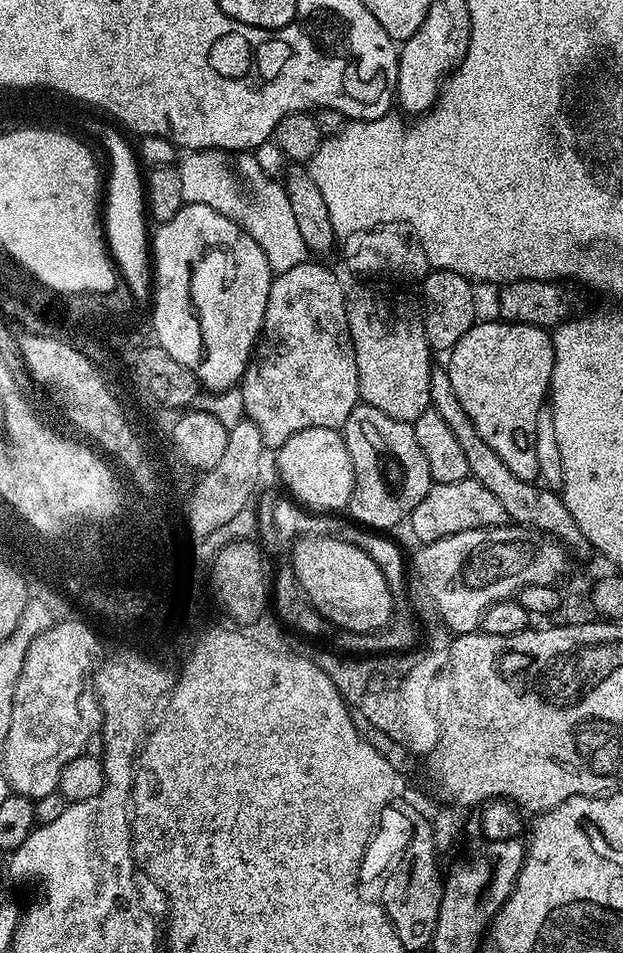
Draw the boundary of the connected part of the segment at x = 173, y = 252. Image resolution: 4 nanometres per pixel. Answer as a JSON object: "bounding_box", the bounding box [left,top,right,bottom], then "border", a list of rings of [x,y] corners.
{"bounding_box":[150,204,274,392],"border":[[[185,204],[184,207],[178,210],[178,214],[174,214],[174,218],[170,218],[165,224],[159,225],[155,229],[154,235],[150,240],[151,257],[157,258],[184,258],[184,262],[188,264],[188,314],[192,316],[196,328],[198,328],[198,360],[184,360],[180,364],[186,366],[196,376],[197,381],[201,385],[204,384],[212,392],[220,392],[223,388],[235,389],[240,381],[244,379],[244,372],[248,368],[249,359],[256,347],[256,342],[260,334],[260,327],[264,325],[264,315],[266,314],[266,302],[270,294],[270,286],[274,279],[274,273],[271,266],[266,262],[266,254],[262,250],[262,246],[258,246],[258,242],[254,242],[254,238],[250,238],[250,234],[246,234],[244,229],[239,224],[235,224],[230,218],[226,218],[226,214],[222,214],[218,210],[214,210],[205,204]]]}

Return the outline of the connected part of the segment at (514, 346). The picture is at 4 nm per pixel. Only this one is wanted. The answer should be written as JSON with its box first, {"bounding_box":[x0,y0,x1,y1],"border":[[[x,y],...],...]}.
{"bounding_box":[446,318,556,481],"border":[[[500,318],[481,319],[472,325],[462,338],[447,353],[446,369],[450,383],[462,409],[469,415],[474,429],[482,437],[490,450],[510,466],[510,471],[518,478],[535,481],[539,477],[535,435],[537,433],[538,412],[546,404],[550,392],[552,371],[556,351],[552,345],[552,332],[538,325],[505,323]]]}

